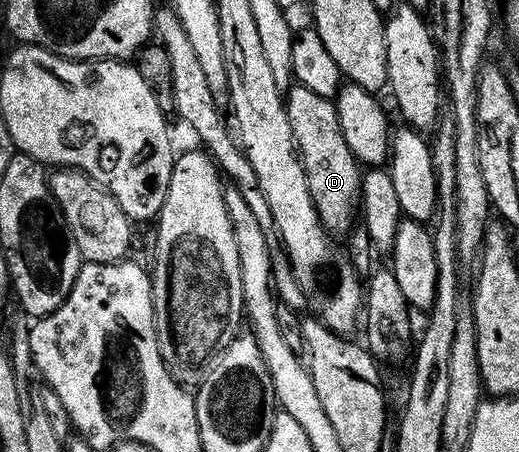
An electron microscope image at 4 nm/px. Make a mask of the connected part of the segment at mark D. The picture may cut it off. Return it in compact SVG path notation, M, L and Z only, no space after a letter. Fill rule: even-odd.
M292 84L286 91L284 111L288 113L292 140L304 166L306 184L312 197L312 206L318 212L325 231L333 235L347 235L352 230L361 209L361 167L350 152L336 123L336 103L333 99L318 96L310 88ZM333 230L333 231L332 231Z

